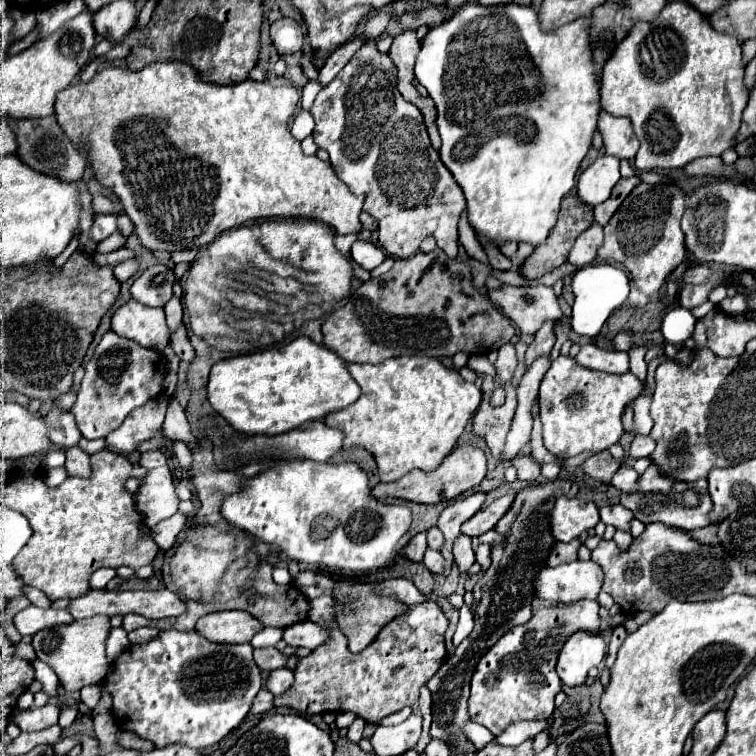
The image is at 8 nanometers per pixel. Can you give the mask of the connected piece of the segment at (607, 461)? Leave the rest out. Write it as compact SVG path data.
M603 450L601 454L595 454L595 456L591 456L589 460L585 460L583 466L581 466L581 470L583 470L587 476L595 478L595 480L609 482L611 476L615 474L615 470L617 470L619 466L621 466L621 462L615 460L615 458L609 454L609 450Z

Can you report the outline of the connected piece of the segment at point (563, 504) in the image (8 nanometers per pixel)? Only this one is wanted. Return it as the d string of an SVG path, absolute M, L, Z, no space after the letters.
M557 496L551 510L553 538L559 542L571 542L573 538L589 532L599 522L599 510L593 502L579 498Z

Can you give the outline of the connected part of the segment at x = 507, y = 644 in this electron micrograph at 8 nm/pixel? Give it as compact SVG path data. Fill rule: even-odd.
M579 600L571 606L553 604L535 612L527 624L513 626L513 630L503 634L475 666L469 696L471 722L499 736L513 722L547 720L555 710L553 700L561 690L561 680L555 672L561 644L577 630L599 632L597 612L599 604L595 600ZM541 674L545 682L541 682Z

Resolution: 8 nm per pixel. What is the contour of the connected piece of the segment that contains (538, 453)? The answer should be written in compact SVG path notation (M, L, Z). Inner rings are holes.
M539 416L534 417L533 434L531 434L531 456L539 462L539 464L547 464L547 462L557 462L557 458L543 446L541 442L541 420Z

